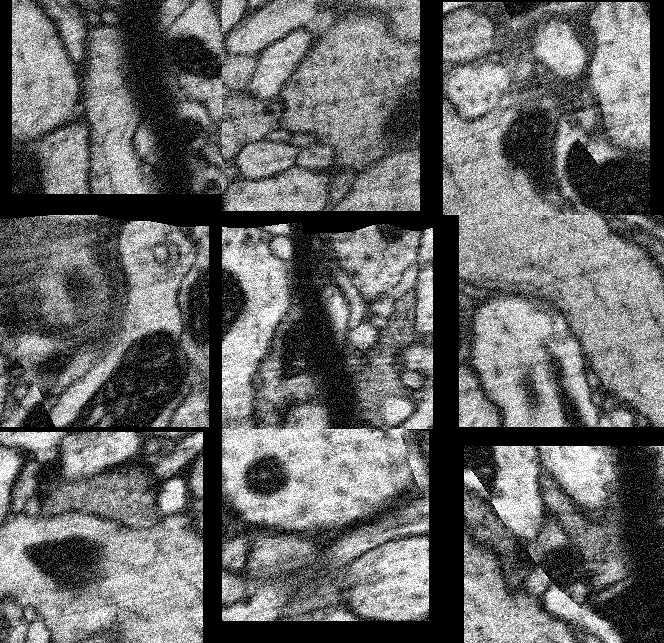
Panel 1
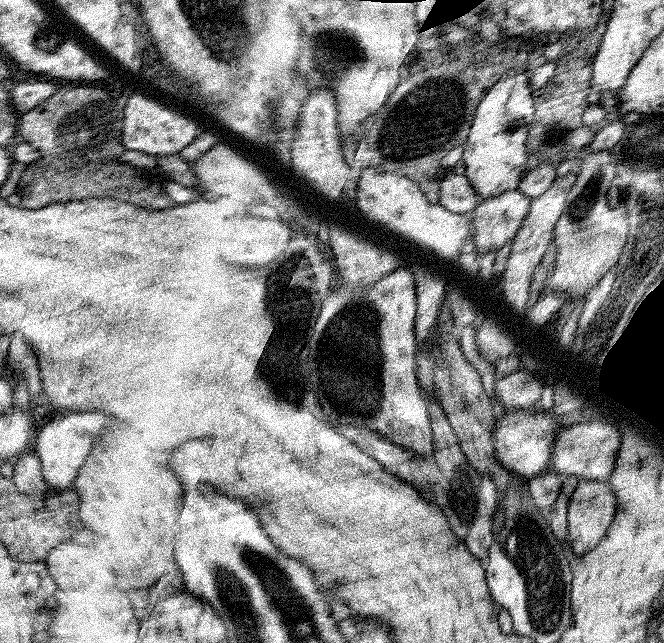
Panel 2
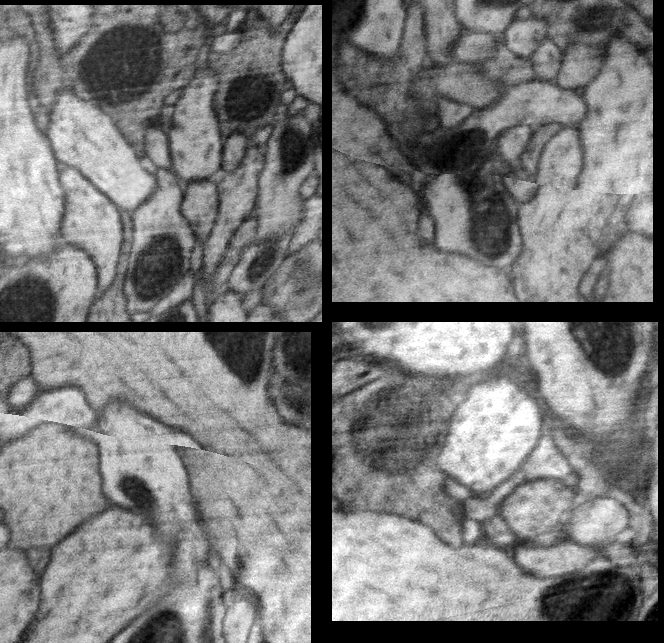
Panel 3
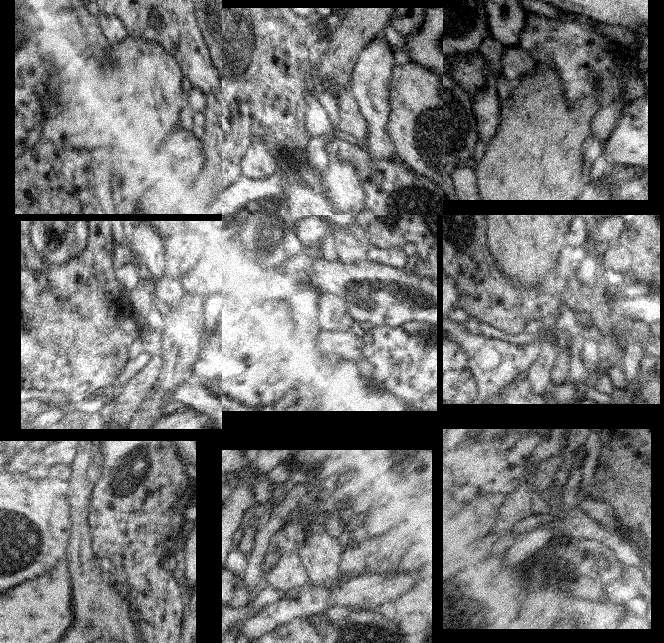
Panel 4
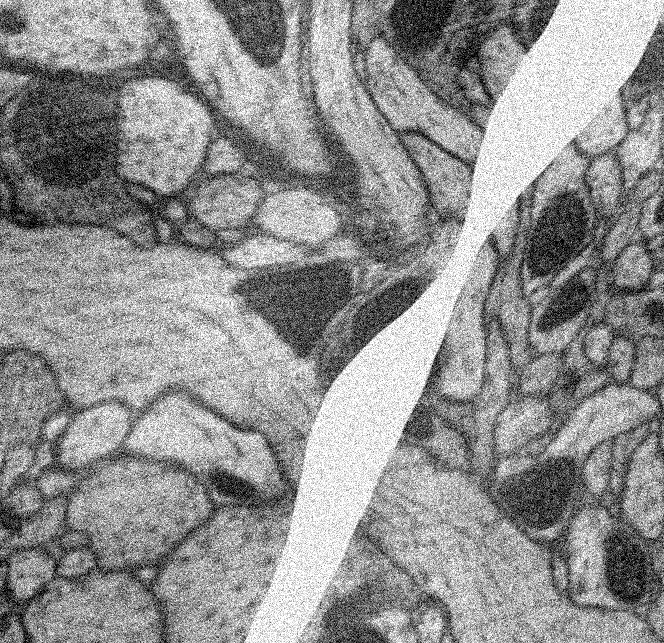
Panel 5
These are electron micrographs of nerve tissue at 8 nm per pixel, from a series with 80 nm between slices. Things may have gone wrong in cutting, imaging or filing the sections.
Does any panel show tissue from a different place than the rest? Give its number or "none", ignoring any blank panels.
4

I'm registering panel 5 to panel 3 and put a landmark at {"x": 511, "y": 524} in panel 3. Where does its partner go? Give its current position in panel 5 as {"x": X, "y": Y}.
{"x": 200, "y": 219}

